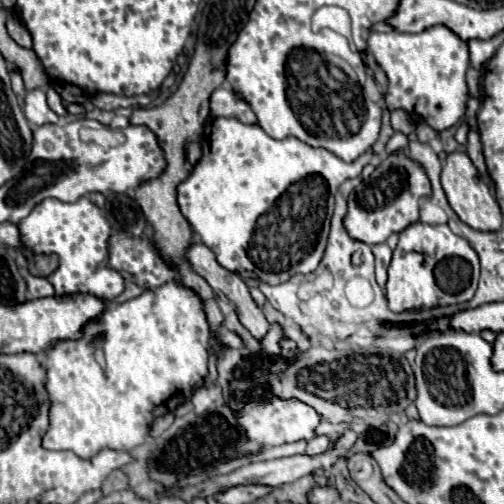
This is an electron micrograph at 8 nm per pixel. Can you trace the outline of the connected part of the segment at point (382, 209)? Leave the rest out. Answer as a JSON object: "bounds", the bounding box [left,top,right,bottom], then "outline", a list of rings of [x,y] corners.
{"bounds":[344,151,430,245],"outline":[[[408,151],[386,155],[386,171],[382,169],[382,187],[366,183],[366,187],[348,197],[344,229],[354,241],[362,241],[366,245],[384,243],[392,233],[400,233],[408,225],[418,221],[418,201],[420,197],[428,195],[430,195],[430,181],[424,169],[408,157]]]}

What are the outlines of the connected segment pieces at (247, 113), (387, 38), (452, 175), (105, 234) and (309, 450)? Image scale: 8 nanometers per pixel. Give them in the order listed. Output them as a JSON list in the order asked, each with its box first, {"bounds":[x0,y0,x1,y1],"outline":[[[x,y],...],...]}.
[{"bounds":[212,83,256,123],"outline":[[[224,83],[220,91],[212,93],[212,115],[238,117],[242,123],[256,123],[256,115],[248,101],[244,101],[228,83]]]},{"bounds":[368,27,470,133],"outline":[[[430,27],[416,35],[404,35],[400,31],[370,33],[368,47],[388,77],[386,105],[390,111],[404,109],[410,115],[414,113],[414,119],[424,119],[424,123],[438,133],[454,127],[464,117],[470,97],[466,85],[470,53],[468,43],[452,35],[448,27]]]},{"bounds":[442,151,502,231],"outline":[[[456,151],[446,157],[446,163],[442,167],[442,187],[448,197],[450,207],[456,211],[456,215],[466,225],[470,225],[472,229],[478,229],[478,231],[498,231],[500,229],[500,225],[502,225],[500,207],[498,207],[494,195],[490,193],[486,181],[480,179],[480,173],[476,171],[476,167],[472,165],[472,161],[468,159],[466,153]]]},{"bounds":[16,197,124,299],"outline":[[[80,197],[74,203],[44,199],[44,203],[40,203],[40,207],[28,215],[28,219],[22,219],[16,225],[22,245],[34,255],[58,255],[58,269],[48,275],[56,295],[92,293],[100,299],[114,299],[124,291],[122,275],[116,269],[104,265],[112,227],[104,219],[102,209],[96,207],[88,197]]]},{"bounds":[306,435,328,457],"outline":[[[322,435],[322,437],[314,437],[312,441],[308,441],[308,447],[306,447],[306,455],[314,457],[314,455],[320,455],[324,453],[328,447],[328,437]]]}]

